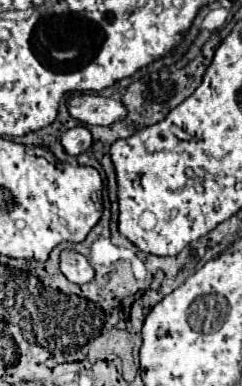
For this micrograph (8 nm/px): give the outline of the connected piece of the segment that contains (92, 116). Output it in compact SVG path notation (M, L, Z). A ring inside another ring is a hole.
M73 93L67 99L67 111L83 125L111 125L127 115L121 101L95 93Z

